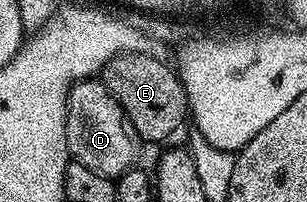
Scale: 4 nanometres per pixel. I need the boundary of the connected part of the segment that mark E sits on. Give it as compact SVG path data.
M120 54L104 65L102 80L126 112L136 135L145 143L164 142L189 117L188 97L180 75L152 54Z

